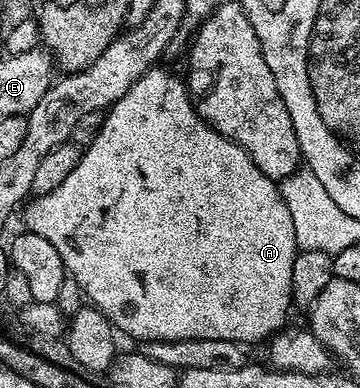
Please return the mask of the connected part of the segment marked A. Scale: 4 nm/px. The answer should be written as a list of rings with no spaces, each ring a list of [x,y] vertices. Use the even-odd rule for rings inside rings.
[[[152,67],[149,72],[141,75],[139,79],[131,87],[129,91],[121,99],[117,99],[112,103],[110,108],[102,114],[99,122],[99,129],[95,133],[91,141],[79,154],[79,162],[77,167],[73,167],[73,171],[69,171],[69,175],[65,175],[65,179],[57,187],[53,187],[53,191],[48,193],[40,193],[34,199],[26,202],[27,210],[23,213],[23,221],[26,232],[42,235],[45,239],[49,239],[49,243],[53,243],[53,247],[57,247],[57,255],[61,255],[63,266],[67,268],[67,272],[73,279],[77,279],[77,283],[83,289],[84,298],[96,309],[111,321],[116,330],[120,334],[123,333],[127,337],[136,337],[136,342],[144,341],[176,341],[177,339],[229,339],[230,341],[238,341],[240,343],[248,343],[247,341],[266,342],[272,335],[280,332],[288,324],[287,312],[293,309],[291,300],[291,284],[293,283],[293,259],[297,252],[295,244],[295,236],[293,235],[293,219],[289,219],[289,207],[285,207],[285,199],[281,195],[278,184],[271,178],[263,174],[257,167],[257,163],[253,163],[253,159],[242,149],[237,143],[233,143],[225,135],[221,135],[211,125],[207,125],[195,114],[195,108],[191,105],[191,99],[187,92],[187,87],[182,76],[174,77],[167,69],[159,69],[160,67]]]

